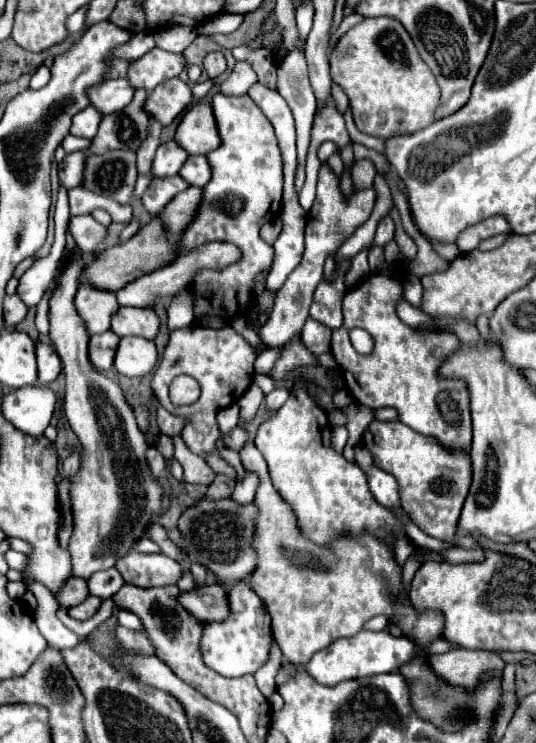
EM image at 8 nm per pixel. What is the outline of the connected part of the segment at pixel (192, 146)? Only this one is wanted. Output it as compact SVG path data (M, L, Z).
M197 102L187 110L177 126L175 140L185 146L189 154L209 154L221 146L221 136L209 102Z

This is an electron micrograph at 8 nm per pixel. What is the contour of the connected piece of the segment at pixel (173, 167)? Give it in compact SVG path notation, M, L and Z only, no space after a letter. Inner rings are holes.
M173 140L173 142L167 142L167 144L161 144L159 148L157 148L157 156L155 156L155 160L153 160L153 174L151 176L145 176L145 174L141 174L139 178L137 178L137 184L141 184L141 186L135 186L135 198L137 200L141 200L141 196L145 194L145 188L147 188L147 184L145 182L139 182L139 180L151 180L151 178L163 178L163 176L175 176L179 170L181 170L181 166L185 164L185 160L187 160L187 152Z

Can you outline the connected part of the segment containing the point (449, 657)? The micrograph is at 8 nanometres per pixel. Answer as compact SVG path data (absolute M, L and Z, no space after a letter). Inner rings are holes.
M457 648L447 654L433 654L431 666L439 678L447 678L451 684L473 688L487 670L503 670L505 662L499 652Z

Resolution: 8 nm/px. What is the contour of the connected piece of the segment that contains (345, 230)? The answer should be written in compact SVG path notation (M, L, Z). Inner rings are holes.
M331 168L319 170L319 184L317 184L317 198L307 214L307 228L305 228L305 252L301 264L289 274L285 284L275 296L273 310L267 324L260 330L259 336L262 341L271 348L282 346L287 343L293 334L299 334L307 316L309 306L313 298L313 286L321 282L323 278L323 264L329 256L335 256L339 246L353 236L353 232L369 218L375 204L375 188L365 188L351 192L345 196L341 192L341 180Z

